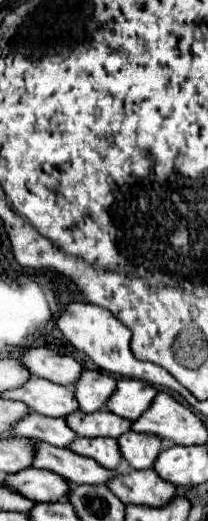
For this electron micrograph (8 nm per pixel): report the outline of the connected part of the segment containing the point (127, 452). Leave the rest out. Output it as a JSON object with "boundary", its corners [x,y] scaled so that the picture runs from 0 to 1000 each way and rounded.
{"boundary":[[[620,827],[601,839],[563,843],[582,873],[601,885],[630,889],[639,900],[716,900],[736,896],[736,885],[774,869],[774,843],[716,831],[659,831]]]}

